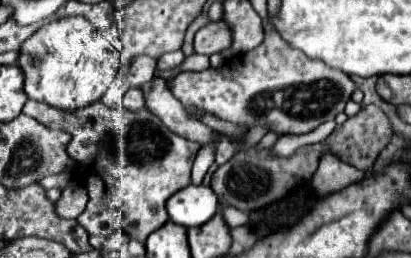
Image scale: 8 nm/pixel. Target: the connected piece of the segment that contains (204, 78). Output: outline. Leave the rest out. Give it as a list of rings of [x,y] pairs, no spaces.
[[[268,18],[262,20],[264,24],[264,42],[238,56],[228,60],[228,64],[212,70],[202,72],[182,72],[172,82],[172,94],[186,106],[186,110],[196,116],[196,110],[206,110],[216,114],[222,120],[236,122],[236,124],[272,124],[272,130],[278,134],[306,134],[318,128],[322,122],[334,120],[336,114],[344,112],[346,102],[350,100],[356,84],[340,70],[328,68],[324,62],[308,58],[300,50],[292,50],[288,42],[284,42],[276,30],[268,30]]]

